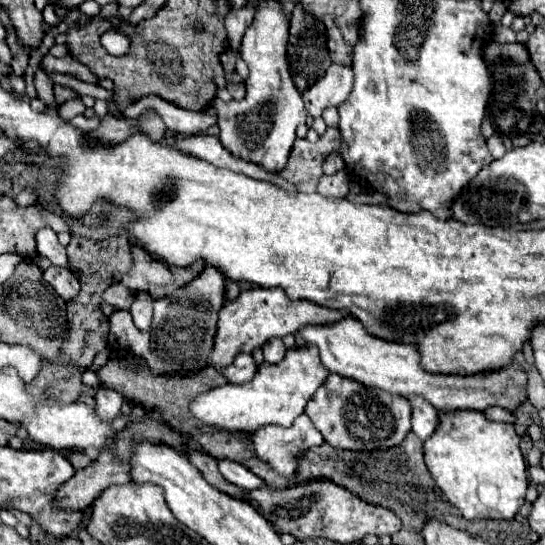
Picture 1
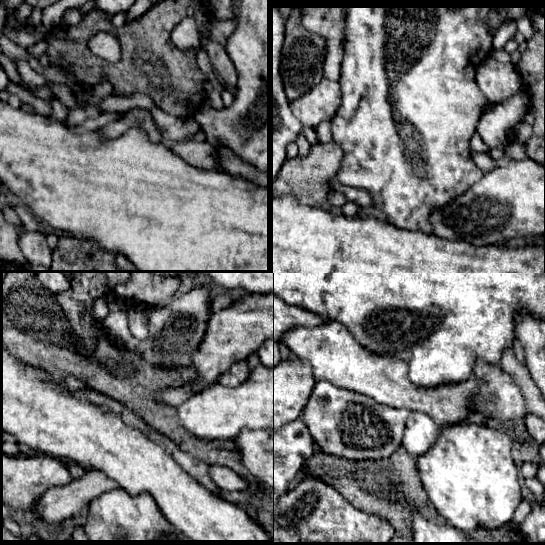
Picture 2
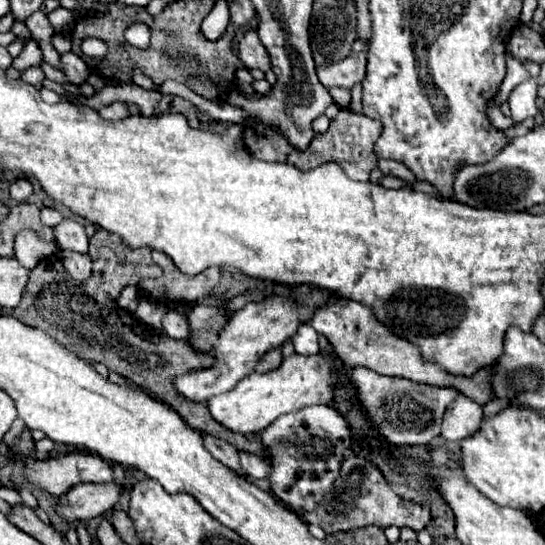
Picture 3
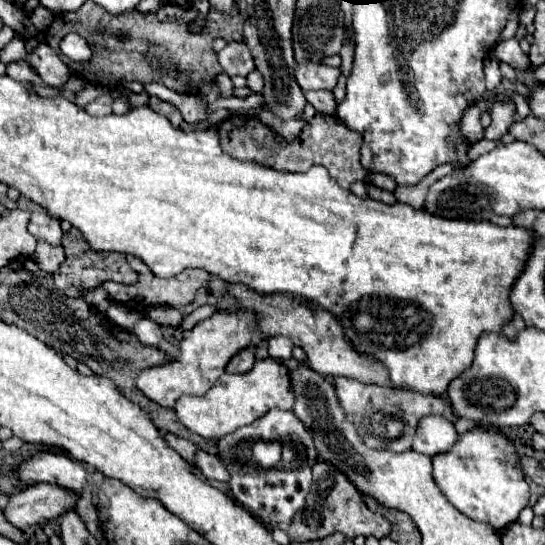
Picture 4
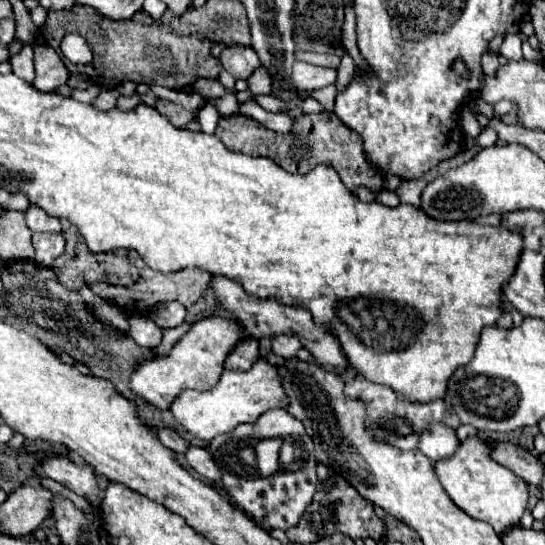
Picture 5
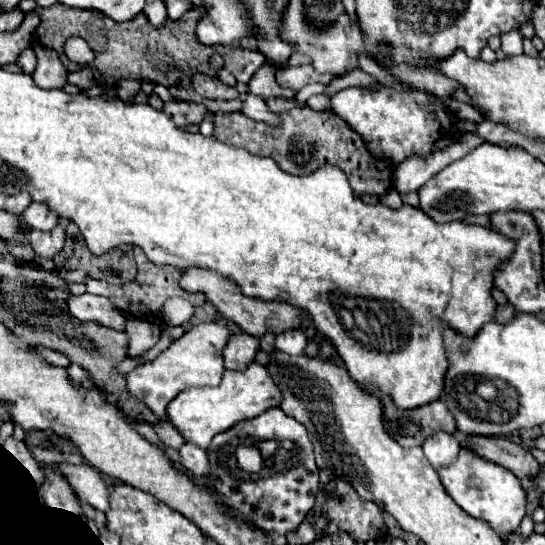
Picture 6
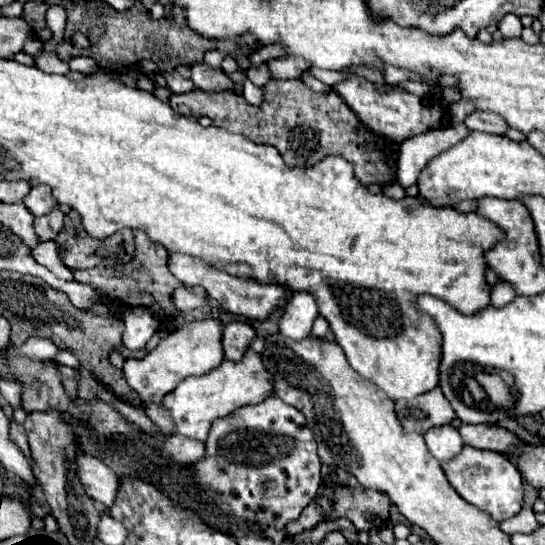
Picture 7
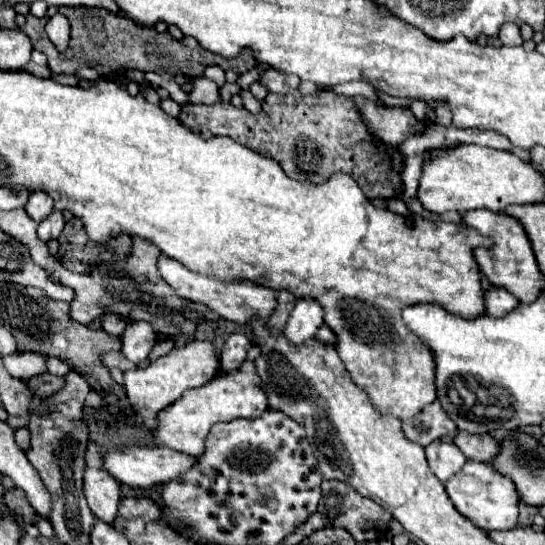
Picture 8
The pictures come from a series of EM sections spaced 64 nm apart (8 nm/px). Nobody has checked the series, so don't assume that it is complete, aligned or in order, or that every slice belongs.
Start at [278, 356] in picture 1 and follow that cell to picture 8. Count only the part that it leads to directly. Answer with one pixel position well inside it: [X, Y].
[308, 317]

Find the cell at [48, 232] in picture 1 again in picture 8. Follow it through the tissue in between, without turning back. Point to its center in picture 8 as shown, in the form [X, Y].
[40, 205]

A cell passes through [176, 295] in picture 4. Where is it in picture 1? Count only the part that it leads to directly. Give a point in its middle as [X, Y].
[147, 273]

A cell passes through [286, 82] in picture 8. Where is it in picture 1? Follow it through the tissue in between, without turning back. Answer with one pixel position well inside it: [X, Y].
[334, 89]

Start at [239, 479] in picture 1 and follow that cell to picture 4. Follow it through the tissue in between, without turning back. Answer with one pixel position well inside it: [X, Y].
[207, 464]

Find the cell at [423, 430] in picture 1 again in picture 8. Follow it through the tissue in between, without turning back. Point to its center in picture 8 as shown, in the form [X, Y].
[446, 460]

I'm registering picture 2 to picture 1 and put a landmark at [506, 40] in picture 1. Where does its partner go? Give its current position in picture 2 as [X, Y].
[497, 59]

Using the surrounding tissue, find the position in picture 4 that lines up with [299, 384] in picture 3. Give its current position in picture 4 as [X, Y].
[270, 390]

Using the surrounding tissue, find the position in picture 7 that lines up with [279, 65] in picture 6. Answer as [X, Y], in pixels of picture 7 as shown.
[278, 53]

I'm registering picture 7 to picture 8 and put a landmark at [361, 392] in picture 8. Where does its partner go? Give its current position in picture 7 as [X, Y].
[361, 380]

